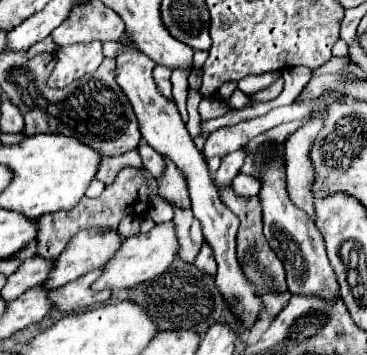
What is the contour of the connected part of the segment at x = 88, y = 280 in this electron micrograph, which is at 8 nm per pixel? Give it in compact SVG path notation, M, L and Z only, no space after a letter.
M104 266L84 274L82 278L76 278L74 282L68 282L66 286L62 286L58 290L54 290L52 292L54 308L58 308L62 314L68 314L68 312L90 308L94 304L100 304L100 302L108 300L112 296L110 288L100 290L100 292L92 290L92 284L102 276L102 272L104 272Z

